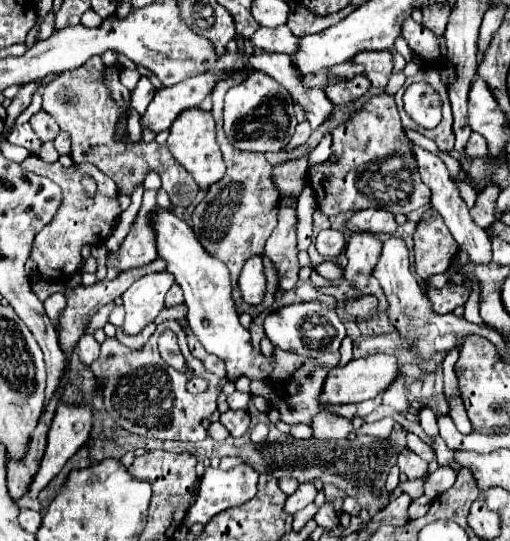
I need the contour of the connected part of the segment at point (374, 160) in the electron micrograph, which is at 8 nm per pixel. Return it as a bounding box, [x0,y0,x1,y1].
[309,94,431,216]

